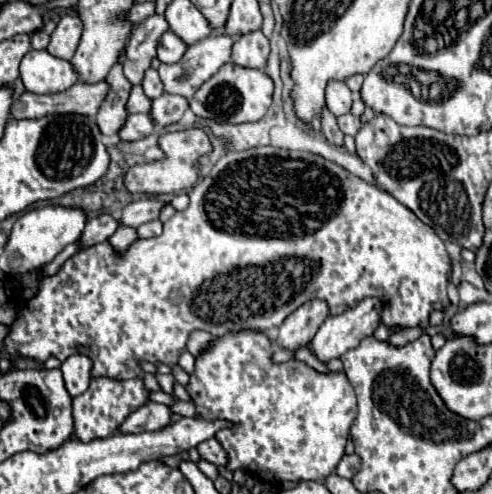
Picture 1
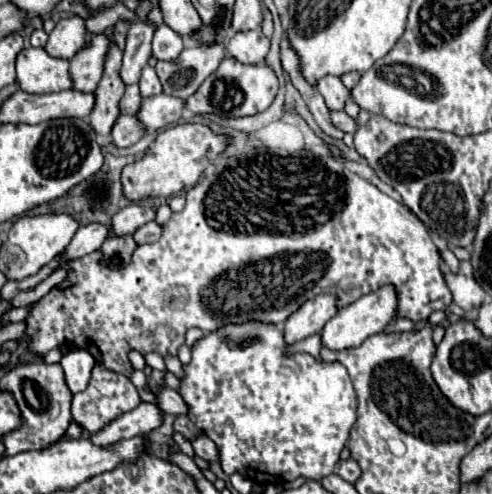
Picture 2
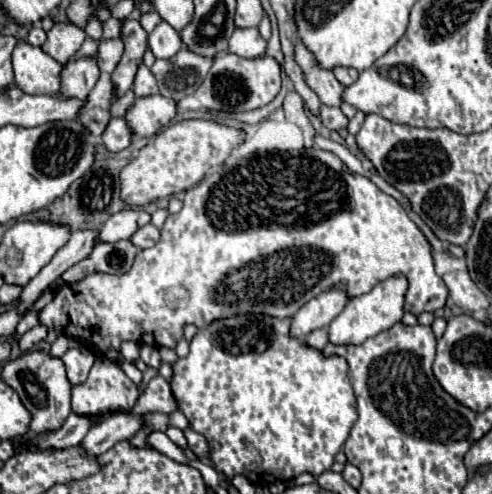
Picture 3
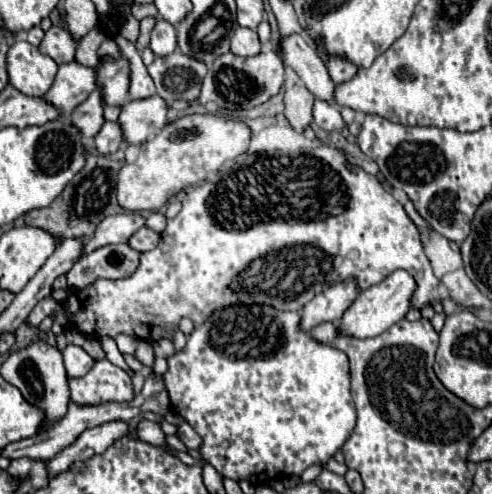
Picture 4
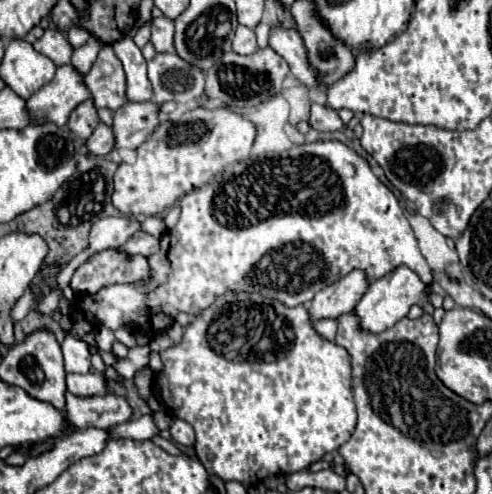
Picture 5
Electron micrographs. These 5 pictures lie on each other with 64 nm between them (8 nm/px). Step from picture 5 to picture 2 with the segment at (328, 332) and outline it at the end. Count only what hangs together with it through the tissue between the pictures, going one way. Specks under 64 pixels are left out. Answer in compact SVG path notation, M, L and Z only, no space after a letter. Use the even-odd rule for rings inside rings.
M314 334L314 336L308 336L296 344L292 344L290 348L286 348L286 356L292 356L292 354L298 354L298 352L306 352L310 356L314 356L318 362L322 362L320 357L320 334Z

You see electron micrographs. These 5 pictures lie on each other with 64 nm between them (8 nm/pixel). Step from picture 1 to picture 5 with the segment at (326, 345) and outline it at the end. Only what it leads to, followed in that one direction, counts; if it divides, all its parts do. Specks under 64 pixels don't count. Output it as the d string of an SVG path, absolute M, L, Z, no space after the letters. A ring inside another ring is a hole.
M400 266L394 272L386 274L384 278L380 278L368 286L368 292L360 298L360 302L354 308L354 314L358 316L358 328L368 334L380 334L380 332L392 328L398 320L402 320L408 314L410 306L420 304L426 298L428 296L424 294L424 284L416 276L416 272L412 272L406 266Z

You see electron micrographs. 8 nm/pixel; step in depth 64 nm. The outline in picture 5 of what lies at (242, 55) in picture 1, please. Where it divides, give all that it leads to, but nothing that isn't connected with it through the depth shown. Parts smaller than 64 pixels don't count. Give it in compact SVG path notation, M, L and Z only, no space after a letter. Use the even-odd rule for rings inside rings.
M238 26L236 28L236 36L232 40L232 50L236 54L252 54L252 52L256 52L258 44L256 44L254 30L250 30L246 26Z

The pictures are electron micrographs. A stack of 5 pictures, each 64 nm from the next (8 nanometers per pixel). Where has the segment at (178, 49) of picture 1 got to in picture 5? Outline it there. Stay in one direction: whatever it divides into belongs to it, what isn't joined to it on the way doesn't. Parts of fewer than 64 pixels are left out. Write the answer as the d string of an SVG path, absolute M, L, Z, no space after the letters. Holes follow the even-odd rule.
M164 16L154 18L152 20L152 44L154 44L156 52L158 54L174 52L172 40L174 40L174 22Z

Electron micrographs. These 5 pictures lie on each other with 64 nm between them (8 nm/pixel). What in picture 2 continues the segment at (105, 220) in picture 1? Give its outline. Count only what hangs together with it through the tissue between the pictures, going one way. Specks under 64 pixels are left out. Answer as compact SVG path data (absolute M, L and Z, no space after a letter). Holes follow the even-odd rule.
M92 222L92 224L82 226L72 238L72 242L66 246L66 250L60 254L62 262L68 262L72 258L82 258L98 250L106 238L108 238L108 224Z

